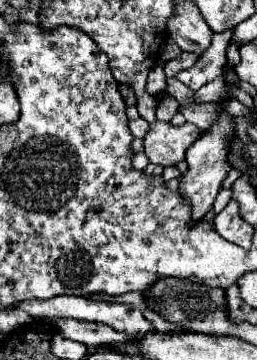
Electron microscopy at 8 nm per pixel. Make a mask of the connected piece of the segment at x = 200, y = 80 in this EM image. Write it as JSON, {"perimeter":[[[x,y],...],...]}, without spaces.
{"perimeter":[[[223,31],[223,33],[213,33],[209,51],[205,51],[201,55],[201,59],[185,71],[179,71],[175,77],[185,83],[187,87],[191,87],[193,91],[197,91],[199,87],[203,87],[205,83],[217,79],[223,71],[223,67],[227,65],[227,47],[231,43],[233,31]]]}

